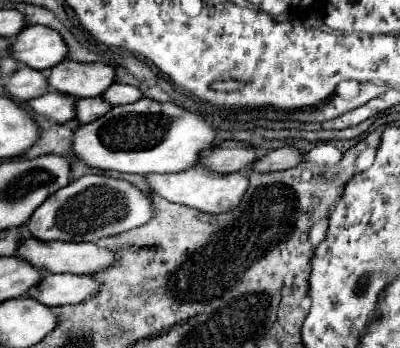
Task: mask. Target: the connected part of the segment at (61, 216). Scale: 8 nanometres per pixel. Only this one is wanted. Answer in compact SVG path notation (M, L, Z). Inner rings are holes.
M88 174L72 180L68 186L56 190L52 196L40 204L28 220L32 236L38 240L50 238L88 238L98 242L100 238L122 234L152 218L152 200L138 186L122 178L112 178L106 174Z

